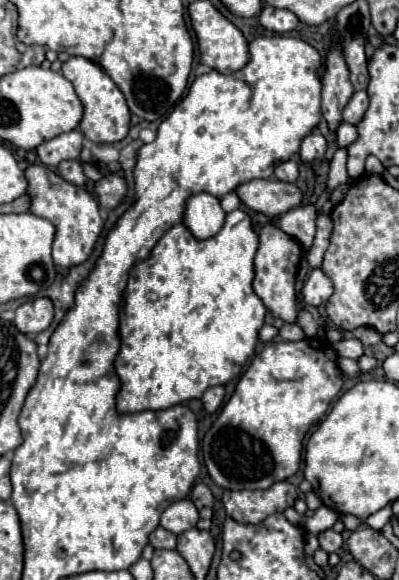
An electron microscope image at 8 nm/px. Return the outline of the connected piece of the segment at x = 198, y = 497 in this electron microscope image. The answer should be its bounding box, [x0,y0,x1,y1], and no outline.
[190,484,214,510]

